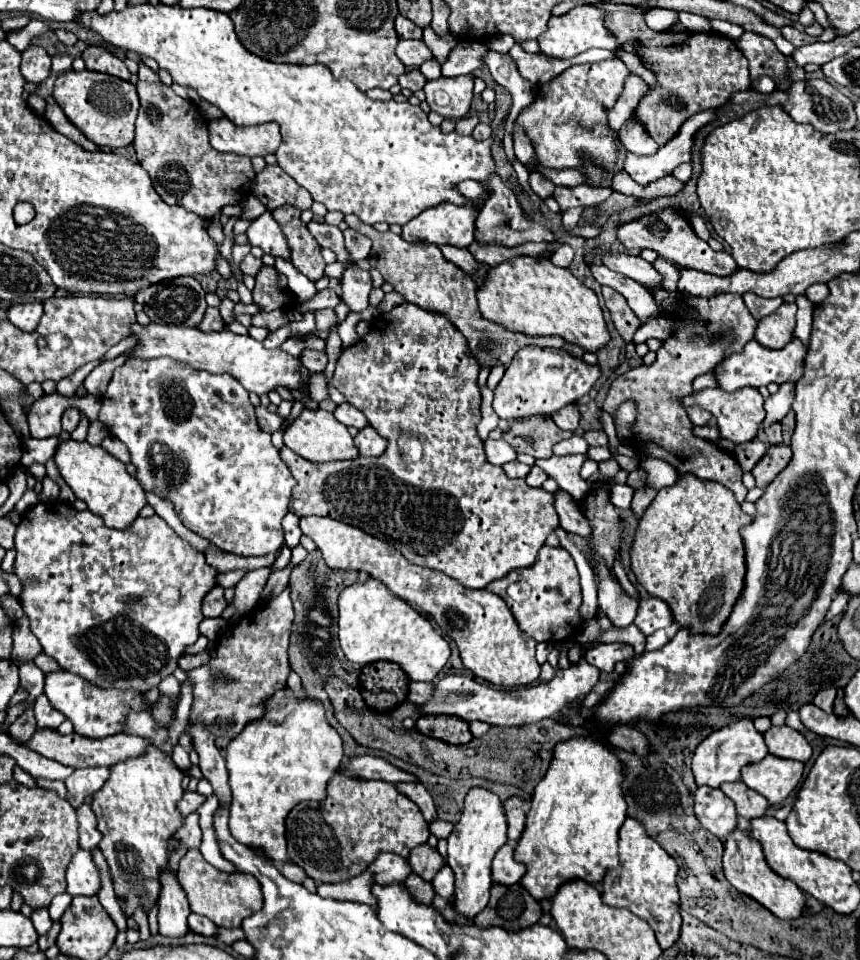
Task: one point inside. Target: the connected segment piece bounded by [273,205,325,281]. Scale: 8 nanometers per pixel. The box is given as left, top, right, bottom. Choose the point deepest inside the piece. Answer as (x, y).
(306, 254)

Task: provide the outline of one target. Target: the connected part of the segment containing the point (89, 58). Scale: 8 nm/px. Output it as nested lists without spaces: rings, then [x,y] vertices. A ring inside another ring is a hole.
[[[89,45],[89,47],[83,51],[81,57],[83,57],[87,69],[91,69],[91,71],[109,73],[109,75],[115,75],[115,77],[121,77],[121,79],[129,79],[129,77],[131,77],[131,73],[129,73],[129,69],[125,67],[123,59],[115,57],[113,53],[109,53],[109,51],[103,49],[103,47],[93,47],[93,45]]]

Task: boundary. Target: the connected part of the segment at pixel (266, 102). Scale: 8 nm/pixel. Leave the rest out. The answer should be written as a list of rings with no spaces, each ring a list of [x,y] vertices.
[[[143,3],[127,5],[123,11],[111,11],[107,15],[97,11],[81,11],[73,23],[93,31],[117,49],[155,59],[161,69],[171,73],[175,83],[195,89],[201,99],[219,107],[235,125],[265,121],[279,123],[283,135],[281,153],[275,153],[279,167],[301,187],[305,187],[313,201],[323,203],[329,211],[353,213],[363,223],[373,225],[377,221],[385,221],[389,225],[403,227],[423,209],[441,201],[463,205],[467,201],[457,193],[455,185],[465,179],[475,179],[487,187],[487,177],[495,171],[489,141],[475,141],[473,137],[463,137],[457,133],[443,135],[439,127],[429,123],[427,113],[409,101],[373,101],[349,79],[335,79],[325,65],[271,63],[251,55],[239,41],[235,25],[227,13],[205,7],[185,9],[181,5]]]

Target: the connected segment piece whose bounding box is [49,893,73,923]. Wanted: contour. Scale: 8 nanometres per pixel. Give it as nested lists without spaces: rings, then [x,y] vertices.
[[[63,893],[63,895],[57,895],[57,897],[51,901],[51,905],[49,905],[49,915],[51,915],[51,919],[53,919],[55,923],[61,921],[65,909],[71,905],[71,899],[73,899],[71,895]]]

